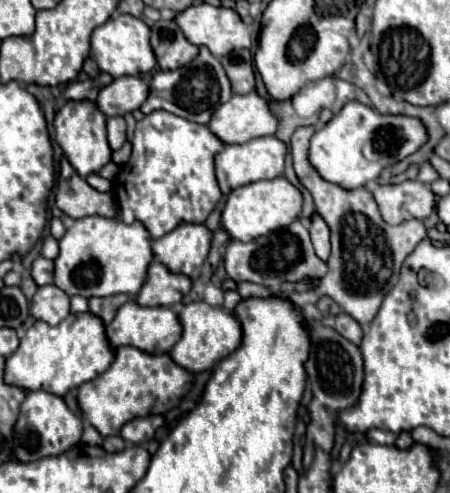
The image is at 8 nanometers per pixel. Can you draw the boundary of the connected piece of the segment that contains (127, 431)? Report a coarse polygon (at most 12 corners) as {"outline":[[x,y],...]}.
{"outline":[[149,414],[127,422],[121,436],[131,444],[153,438],[165,416]]}

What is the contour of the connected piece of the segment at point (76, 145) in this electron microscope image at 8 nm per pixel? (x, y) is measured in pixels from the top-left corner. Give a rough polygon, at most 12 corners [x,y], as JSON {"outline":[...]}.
{"outline":[[67,102],[55,140],[87,178],[109,160],[105,116],[95,102]]}

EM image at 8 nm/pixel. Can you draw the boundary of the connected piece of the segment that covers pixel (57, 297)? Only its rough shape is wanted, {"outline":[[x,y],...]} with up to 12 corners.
{"outline":[[39,286],[31,316],[49,326],[69,316],[69,296],[57,286]]}

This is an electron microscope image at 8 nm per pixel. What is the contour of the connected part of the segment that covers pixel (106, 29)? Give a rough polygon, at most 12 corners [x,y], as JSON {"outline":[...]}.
{"outline":[[121,14],[91,34],[97,66],[119,76],[155,68],[149,26]]}

